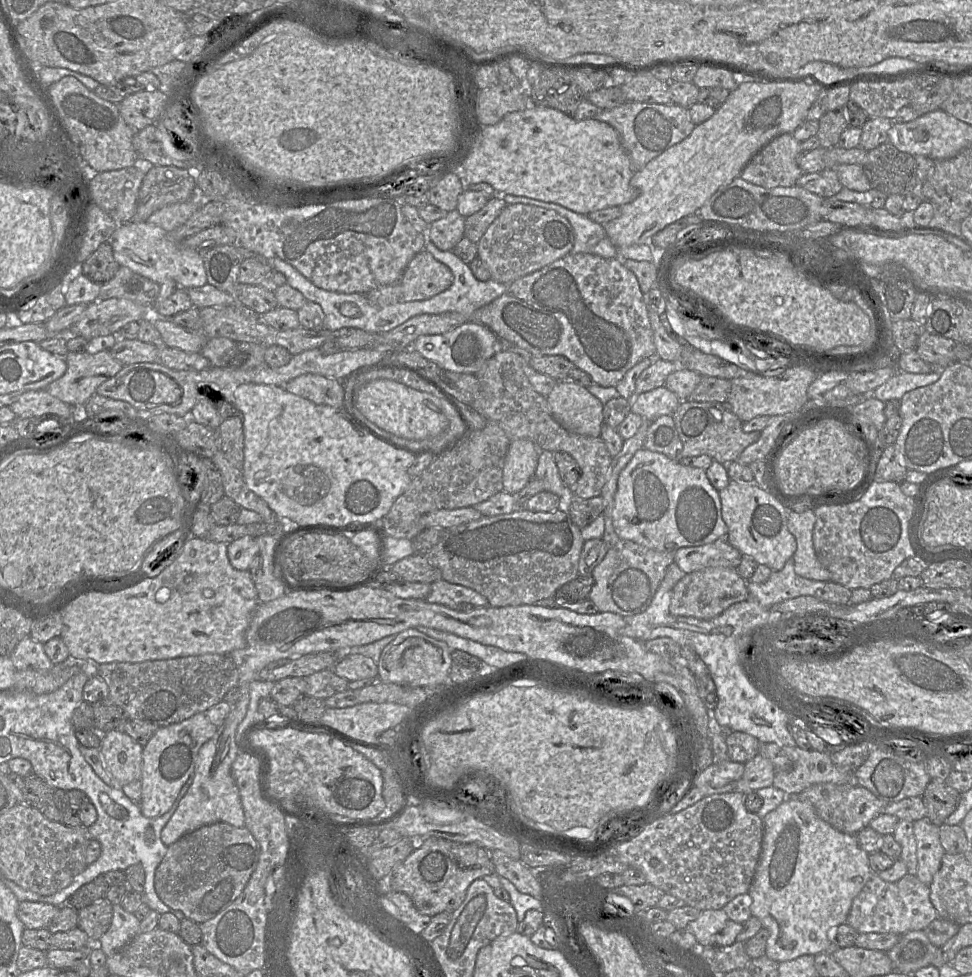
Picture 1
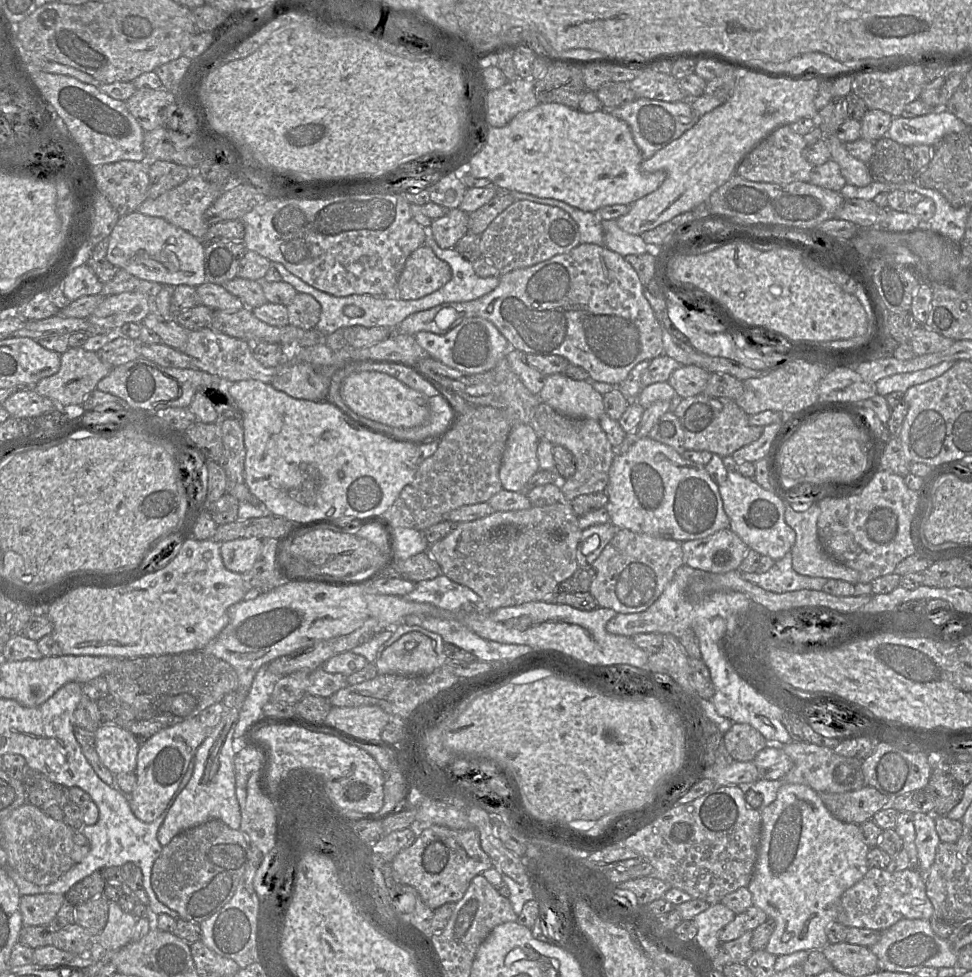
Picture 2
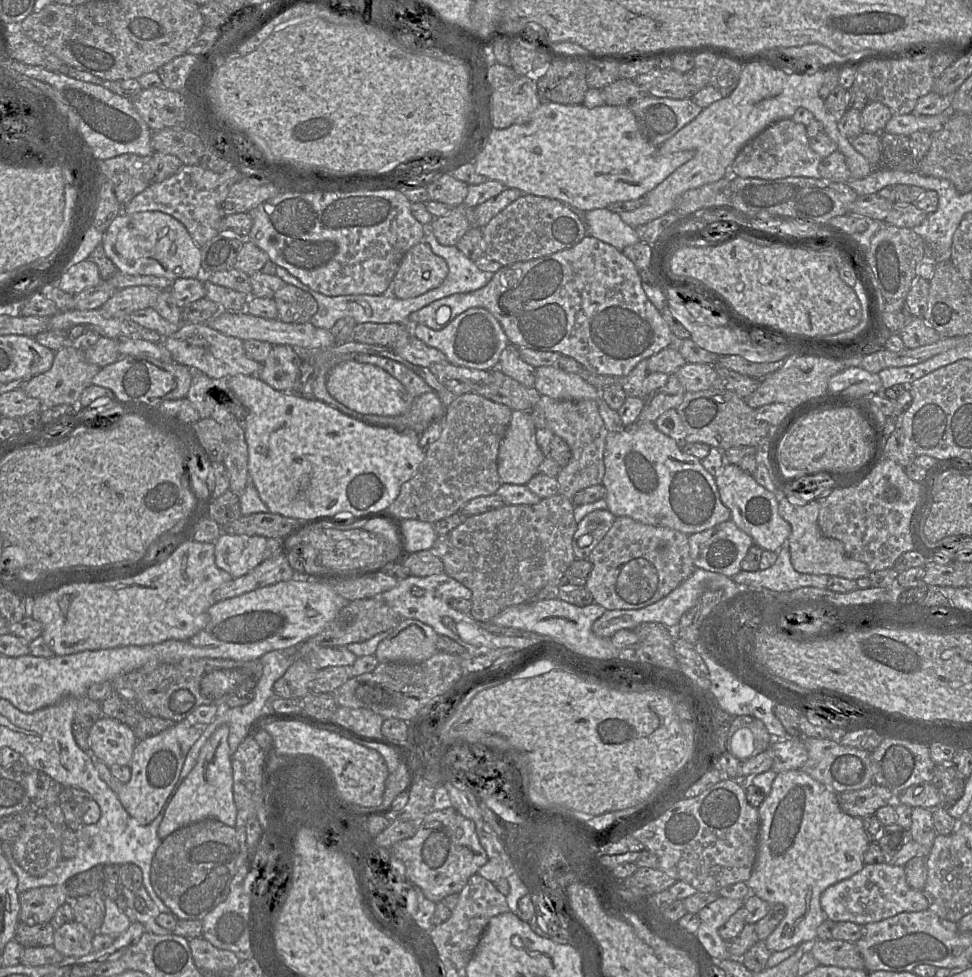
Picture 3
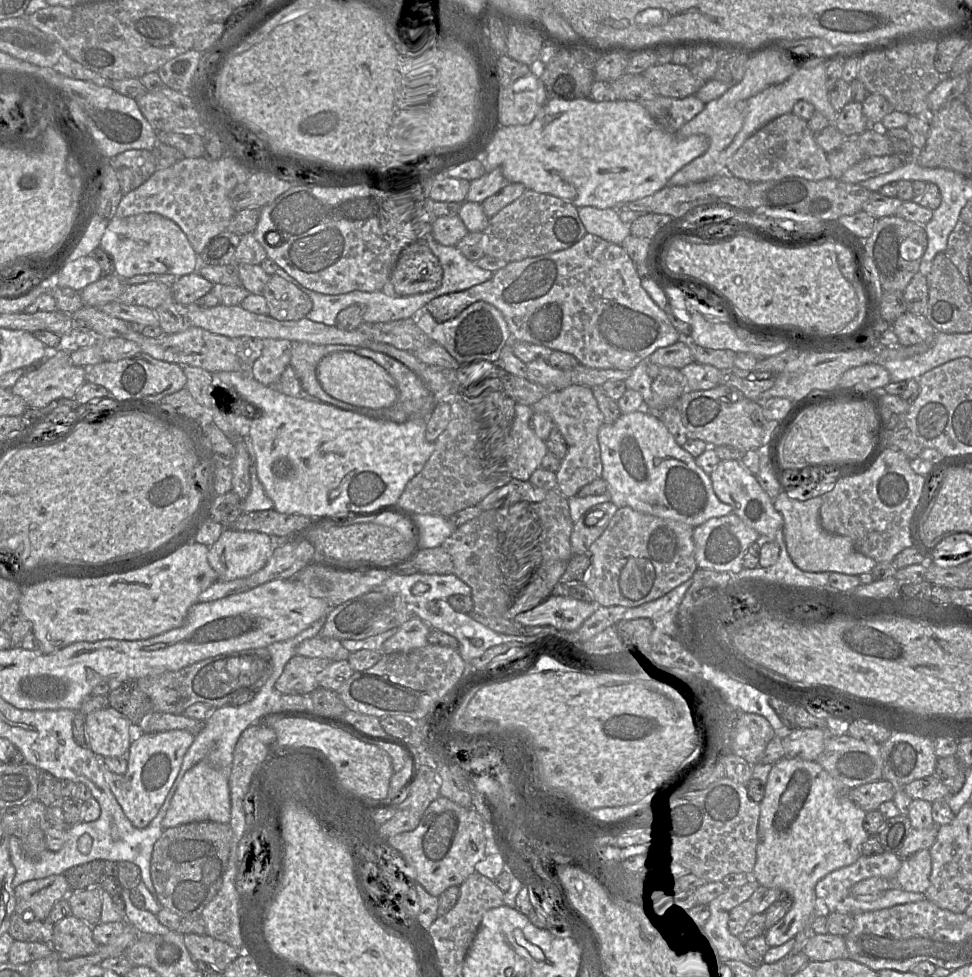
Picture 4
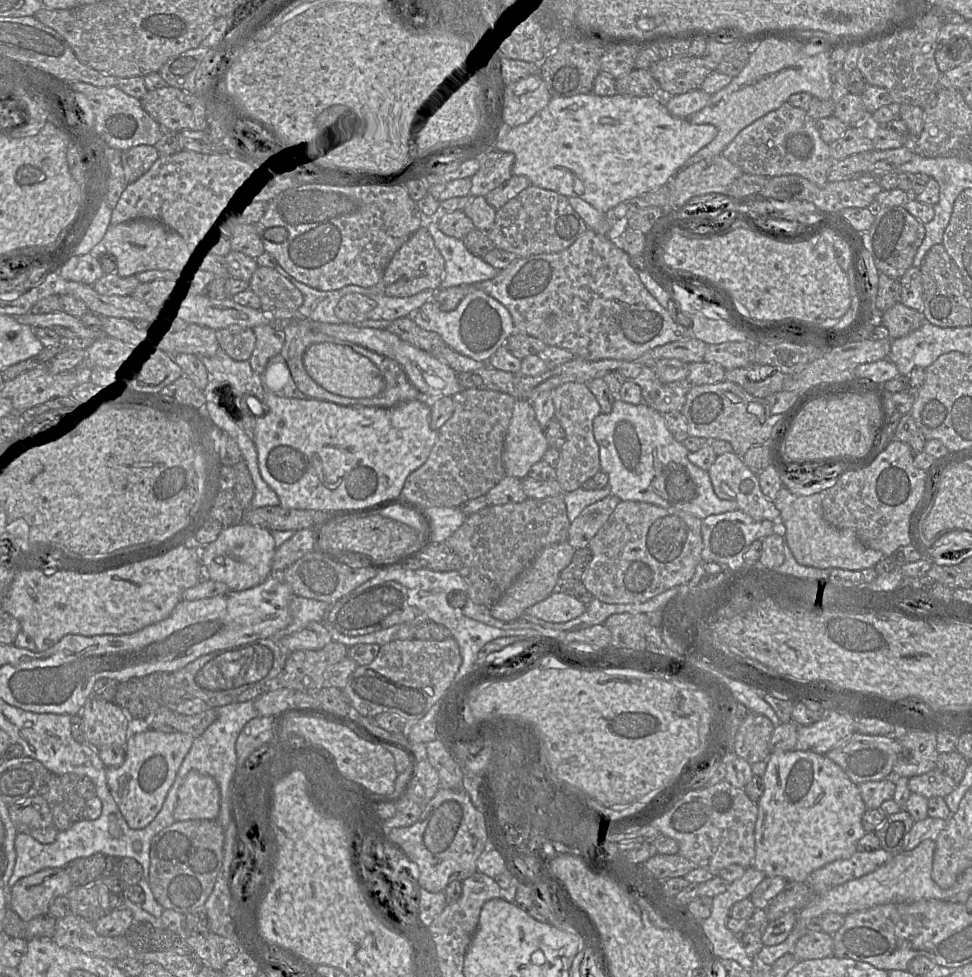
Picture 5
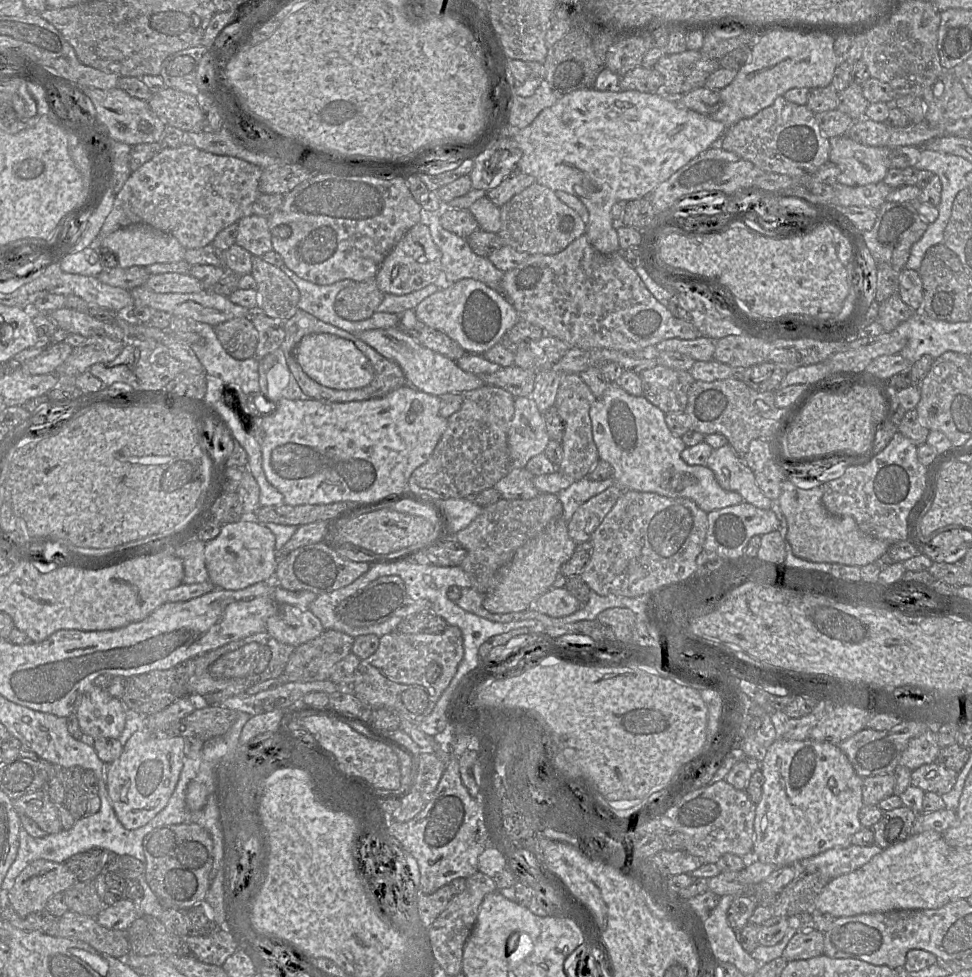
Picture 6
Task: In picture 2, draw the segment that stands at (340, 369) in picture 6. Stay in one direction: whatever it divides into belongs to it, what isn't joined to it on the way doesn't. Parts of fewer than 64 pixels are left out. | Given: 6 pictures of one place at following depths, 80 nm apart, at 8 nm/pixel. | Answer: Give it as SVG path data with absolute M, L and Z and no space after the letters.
M362 371L344 379L340 388L343 402L356 414L391 427L416 427L429 416L429 397L382 372Z

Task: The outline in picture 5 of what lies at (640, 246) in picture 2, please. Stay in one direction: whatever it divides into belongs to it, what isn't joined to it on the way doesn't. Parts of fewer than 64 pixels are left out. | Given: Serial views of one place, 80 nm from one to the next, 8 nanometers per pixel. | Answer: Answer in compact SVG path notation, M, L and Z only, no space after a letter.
M579 197L567 198L588 228L600 235L607 235L611 240L618 241L619 236L628 228L627 217L616 219L613 209L604 214Z

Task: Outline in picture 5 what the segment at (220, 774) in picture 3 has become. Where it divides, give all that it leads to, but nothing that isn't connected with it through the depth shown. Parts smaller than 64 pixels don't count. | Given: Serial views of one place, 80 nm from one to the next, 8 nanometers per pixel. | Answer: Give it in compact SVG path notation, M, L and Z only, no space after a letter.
M191 770L179 788L175 821L216 820L220 811L220 790L209 775Z

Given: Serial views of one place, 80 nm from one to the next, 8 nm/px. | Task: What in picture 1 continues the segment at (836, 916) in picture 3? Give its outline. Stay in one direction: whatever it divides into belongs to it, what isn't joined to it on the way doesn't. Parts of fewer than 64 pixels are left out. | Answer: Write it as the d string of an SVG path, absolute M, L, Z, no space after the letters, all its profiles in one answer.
M873 872L861 892L853 899L846 923L858 933L903 935L909 931L924 931L938 918L938 912L930 899L930 885L921 882L917 875L907 873L897 882L886 882Z

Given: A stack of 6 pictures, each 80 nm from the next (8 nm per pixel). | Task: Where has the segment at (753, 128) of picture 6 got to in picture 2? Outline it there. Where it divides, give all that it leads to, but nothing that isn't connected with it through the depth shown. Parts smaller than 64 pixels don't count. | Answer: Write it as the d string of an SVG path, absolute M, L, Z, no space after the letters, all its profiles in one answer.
M783 125L765 137L740 162L736 174L752 182L788 184L791 182L809 182L814 166L804 157L806 148L804 137L792 130L790 125Z

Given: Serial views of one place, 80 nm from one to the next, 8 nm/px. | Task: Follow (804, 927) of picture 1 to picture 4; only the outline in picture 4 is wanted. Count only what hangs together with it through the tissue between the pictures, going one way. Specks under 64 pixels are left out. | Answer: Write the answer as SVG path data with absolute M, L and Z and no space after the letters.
M782 758L773 764L765 783L765 795L760 804L760 816L758 822L758 842L756 848L756 862L751 873L751 880L755 880L759 885L768 888L776 888L789 895L793 901L792 907L786 915L771 928L765 930L763 936L770 947L777 947L788 940L794 938L797 933L805 926L811 926L813 917L818 910L818 899L815 894L817 882L830 872L839 868L853 864L861 856L861 845L869 838L869 834L863 827L866 813L862 808L856 805L849 797L850 789L843 783L831 776L817 761L803 760L800 758Z

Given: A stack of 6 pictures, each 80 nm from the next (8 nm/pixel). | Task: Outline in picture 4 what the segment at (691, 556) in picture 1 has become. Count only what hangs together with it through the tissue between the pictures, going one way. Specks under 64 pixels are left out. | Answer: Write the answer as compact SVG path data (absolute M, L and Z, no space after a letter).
M731 513L726 516L711 518L694 528L695 560L698 568L737 574L743 569L742 559L748 547L761 542L762 537L747 526L738 516Z

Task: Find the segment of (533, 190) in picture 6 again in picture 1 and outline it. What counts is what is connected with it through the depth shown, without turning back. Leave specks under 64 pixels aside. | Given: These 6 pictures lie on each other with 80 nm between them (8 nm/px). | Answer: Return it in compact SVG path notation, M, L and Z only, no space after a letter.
M508 204L490 224L477 243L478 257L485 263L491 279L511 284L569 254L574 245L574 231L570 222L554 210L528 204Z

